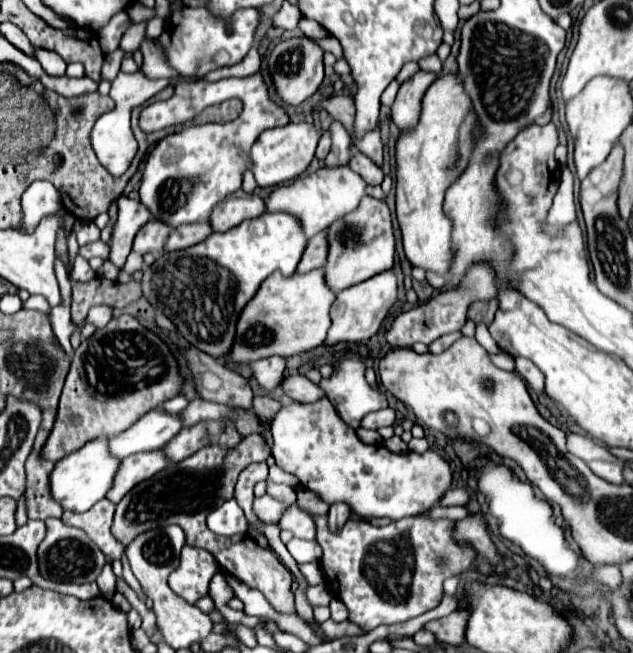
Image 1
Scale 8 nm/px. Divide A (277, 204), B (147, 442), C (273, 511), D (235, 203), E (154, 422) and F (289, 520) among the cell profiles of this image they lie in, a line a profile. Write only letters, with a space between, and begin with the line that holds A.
A
B E
C
D
F

